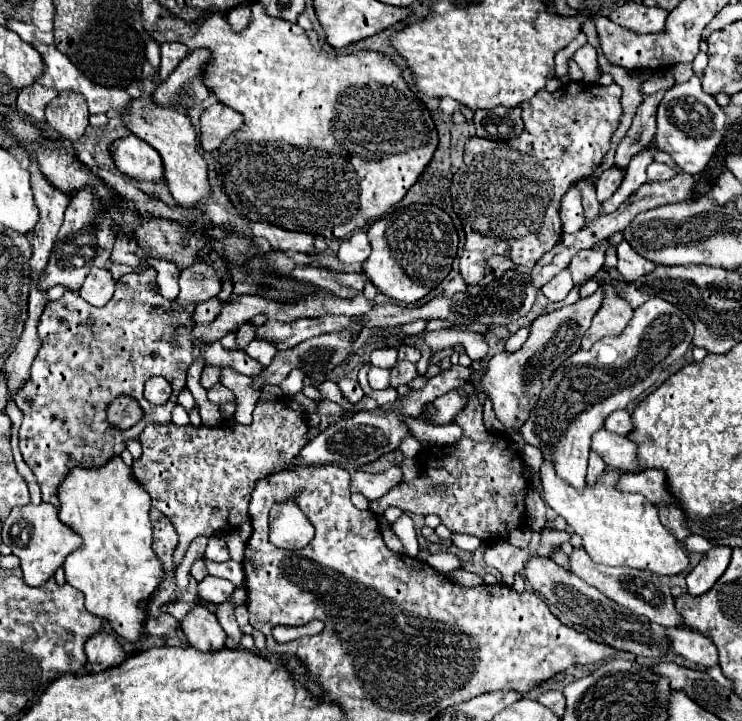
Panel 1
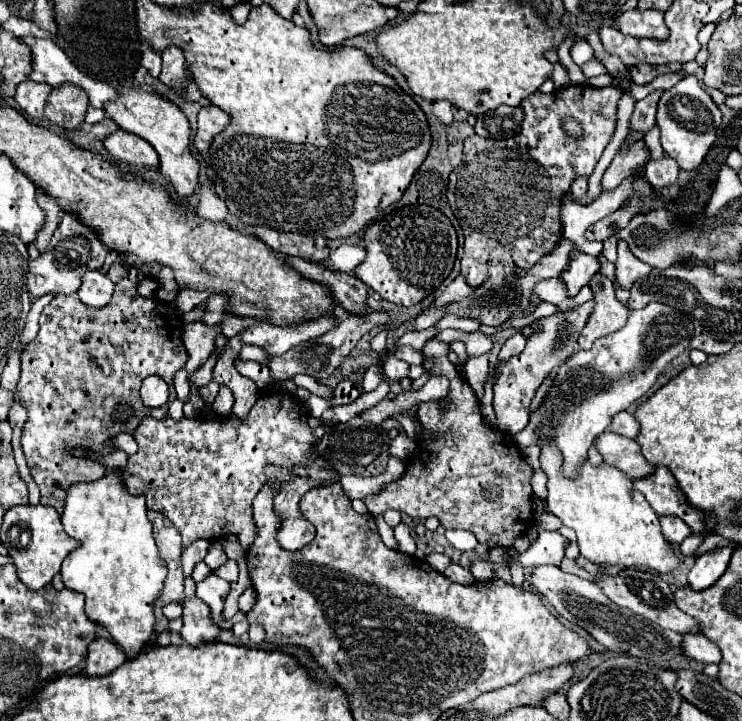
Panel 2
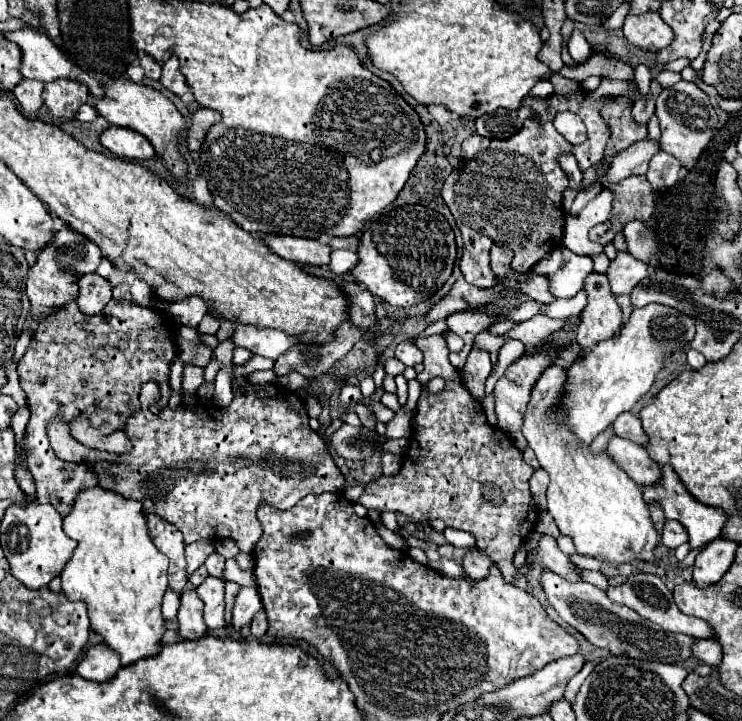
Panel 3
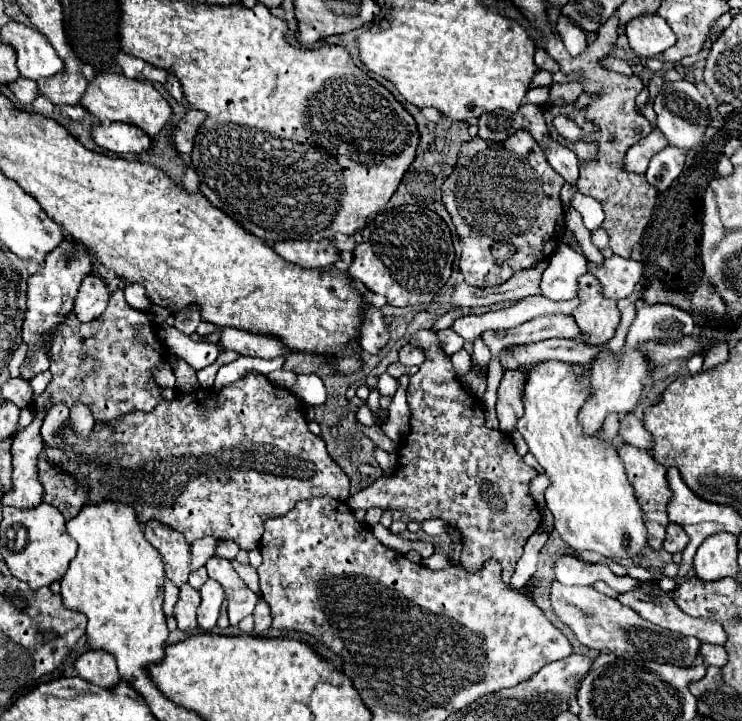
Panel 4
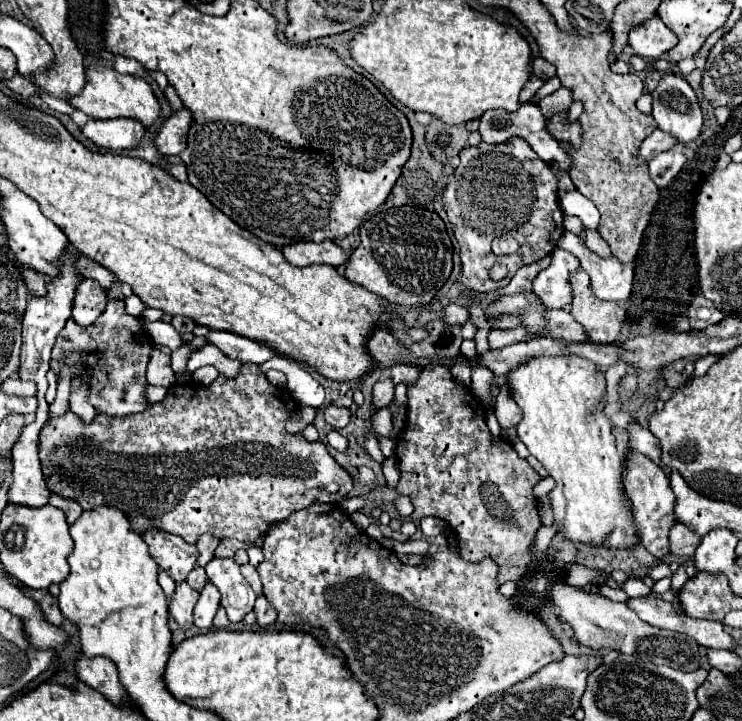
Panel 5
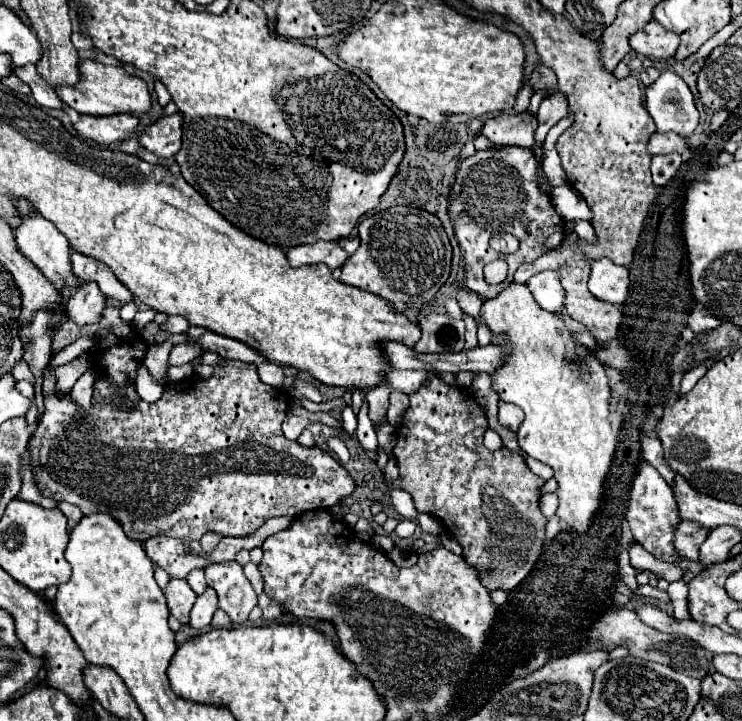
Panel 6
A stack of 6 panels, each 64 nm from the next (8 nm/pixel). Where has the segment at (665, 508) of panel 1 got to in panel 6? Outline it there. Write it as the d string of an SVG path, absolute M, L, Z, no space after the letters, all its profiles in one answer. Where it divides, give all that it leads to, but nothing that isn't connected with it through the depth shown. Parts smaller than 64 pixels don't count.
M682 520L674 532L674 548L680 556L688 560L698 560L698 550L700 544L706 540L706 536L708 536L706 528L702 528L696 522Z

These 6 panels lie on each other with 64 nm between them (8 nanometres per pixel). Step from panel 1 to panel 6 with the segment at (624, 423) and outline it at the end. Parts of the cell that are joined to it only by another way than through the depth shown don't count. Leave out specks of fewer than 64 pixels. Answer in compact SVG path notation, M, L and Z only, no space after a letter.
M642 434L640 436L640 450L642 450L642 458L646 462L650 462L662 476L668 484L674 482L674 470L664 462L664 452L662 452L662 444L658 438L652 438L652 436L646 436Z

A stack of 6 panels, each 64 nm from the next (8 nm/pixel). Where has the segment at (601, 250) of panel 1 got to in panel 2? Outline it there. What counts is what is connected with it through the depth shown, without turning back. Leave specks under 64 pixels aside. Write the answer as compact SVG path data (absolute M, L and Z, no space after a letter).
M572 252L570 264L564 268L560 278L568 286L568 294L576 296L582 286L588 284L588 280L600 270L600 260L596 256L584 254L584 252Z

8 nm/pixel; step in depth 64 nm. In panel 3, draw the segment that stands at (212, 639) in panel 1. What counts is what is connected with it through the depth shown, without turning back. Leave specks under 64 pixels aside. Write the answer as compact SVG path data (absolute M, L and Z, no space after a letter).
M194 590L182 592L178 622L180 622L178 632L184 640L198 640L208 636L208 626L204 624L204 604Z

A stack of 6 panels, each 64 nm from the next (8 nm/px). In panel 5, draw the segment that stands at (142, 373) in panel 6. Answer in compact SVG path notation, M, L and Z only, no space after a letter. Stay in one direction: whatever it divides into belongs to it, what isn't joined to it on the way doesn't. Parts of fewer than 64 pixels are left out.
M149 384L146 388L146 398L150 403L160 402L166 397L167 392L168 390L164 387Z

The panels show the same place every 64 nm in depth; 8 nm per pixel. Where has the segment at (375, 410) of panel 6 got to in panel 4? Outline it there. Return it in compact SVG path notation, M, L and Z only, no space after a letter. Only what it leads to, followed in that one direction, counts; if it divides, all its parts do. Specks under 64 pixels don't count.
M382 374L378 378L378 390L382 394L394 394L396 392L396 380L390 374Z

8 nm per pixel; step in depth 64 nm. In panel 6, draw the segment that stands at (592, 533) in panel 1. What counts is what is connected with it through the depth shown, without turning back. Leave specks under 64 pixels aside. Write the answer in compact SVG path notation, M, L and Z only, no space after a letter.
M512 282L512 286L508 286L496 298L486 300L482 304L480 316L488 324L492 334L506 332L510 336L510 356L506 358L504 366L492 374L492 382L494 390L500 394L500 400L512 402L524 410L524 422L518 430L520 448L528 456L540 460L542 464L554 470L554 478L558 482L556 494L560 500L556 516L560 518L560 522L564 522L568 530L588 532L588 528L592 528L594 524L596 514L600 514L604 508L606 480L616 454L616 438L608 422L610 386L604 374L604 366L588 352L586 346L578 344L570 336L570 330L562 324L562 320L556 314L544 312L536 304L528 286L524 284Z

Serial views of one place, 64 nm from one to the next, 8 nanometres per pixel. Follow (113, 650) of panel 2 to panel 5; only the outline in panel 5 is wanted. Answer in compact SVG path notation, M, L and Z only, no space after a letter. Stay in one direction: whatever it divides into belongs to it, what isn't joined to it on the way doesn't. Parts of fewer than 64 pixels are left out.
M82 654L76 660L76 674L78 674L78 680L102 692L108 700L118 704L124 698L124 688L118 680L116 664L112 664L108 658L102 658L102 656L88 658Z

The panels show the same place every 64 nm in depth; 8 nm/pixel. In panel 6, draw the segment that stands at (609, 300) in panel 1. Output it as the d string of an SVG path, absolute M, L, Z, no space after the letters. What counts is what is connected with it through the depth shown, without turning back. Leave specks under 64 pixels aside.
M558 246L558 248L550 250L550 252L546 252L544 256L540 256L536 262L532 262L532 264L522 264L522 266L516 270L516 274L514 274L514 282L526 284L526 282L534 276L534 272L556 270L556 268L560 268L560 266L562 266L562 286L564 286L564 290L566 290L566 304L564 304L564 308L566 308L568 316L574 318L574 320L578 320L578 322L582 322L600 344L612 342L612 340L618 336L620 324L622 324L622 320L624 320L624 314L622 314L622 310L620 310L616 304L608 304L608 302L596 300L596 296L590 294L590 290L588 290L588 286L586 286L586 284L588 284L588 274L590 274L588 264L586 264L582 258L578 258L572 250Z

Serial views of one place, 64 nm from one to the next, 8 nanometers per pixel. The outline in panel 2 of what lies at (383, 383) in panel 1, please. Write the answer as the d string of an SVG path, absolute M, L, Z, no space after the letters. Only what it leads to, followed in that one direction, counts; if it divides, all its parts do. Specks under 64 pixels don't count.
M372 364L372 366L366 370L366 374L364 374L364 380L362 380L362 388L364 388L366 392L372 392L372 390L376 390L376 388L380 386L382 378L384 378L382 366L378 366L378 364Z

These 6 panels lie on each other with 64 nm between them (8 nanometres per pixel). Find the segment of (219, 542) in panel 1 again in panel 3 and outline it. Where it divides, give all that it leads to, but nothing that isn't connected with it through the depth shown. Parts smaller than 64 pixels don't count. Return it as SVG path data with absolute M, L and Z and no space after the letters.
M212 552L208 558L206 558L206 568L210 572L210 576L216 576L216 578L222 578L222 570L224 570L224 556L220 556L218 552Z

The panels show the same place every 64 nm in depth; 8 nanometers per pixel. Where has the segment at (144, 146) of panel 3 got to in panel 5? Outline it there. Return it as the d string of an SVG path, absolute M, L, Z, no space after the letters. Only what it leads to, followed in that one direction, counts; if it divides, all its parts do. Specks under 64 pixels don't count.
M90 120L82 126L86 138L90 138L98 148L106 150L130 150L140 146L144 138L144 126L136 120Z

